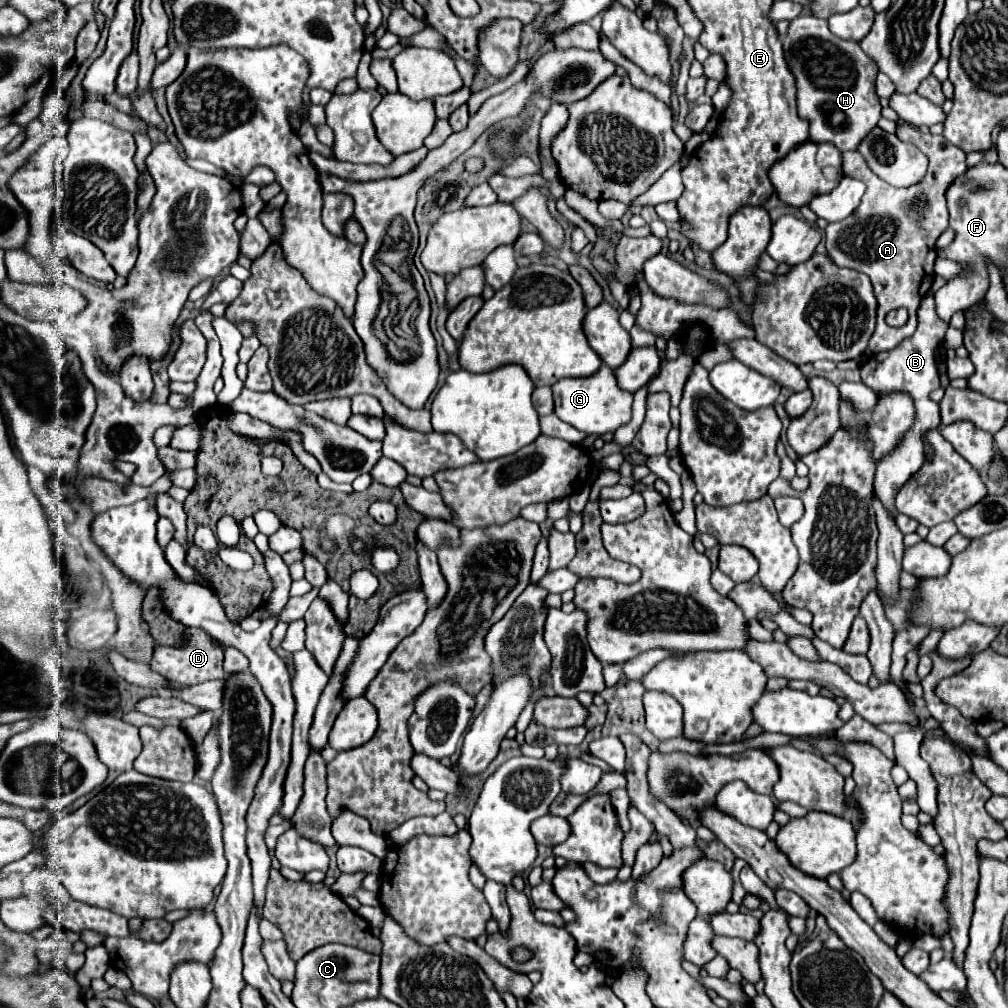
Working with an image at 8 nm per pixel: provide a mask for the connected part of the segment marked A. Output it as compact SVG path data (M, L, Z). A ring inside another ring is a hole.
M908 123L898 125L896 133L900 139L916 145L930 159L928 177L920 185L896 189L880 181L858 151L844 152L844 175L862 181L866 185L866 193L862 197L862 203L850 217L826 227L826 249L834 263L866 273L874 285L874 295L878 299L878 321L866 349L868 355L894 349L902 339L910 337L916 331L916 309L934 279L934 243L948 227L944 189L948 189L950 181L964 173L964 169L960 171L960 163L964 163L964 153L960 155L960 149L956 149L956 145L950 145L942 135L922 133L918 127L912 127ZM898 307L908 309L908 323L904 327L890 327L884 317L888 311Z

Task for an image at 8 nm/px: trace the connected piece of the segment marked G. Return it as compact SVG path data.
M602 365L594 375L580 377L580 379L560 379L552 385L554 395L554 413L588 435L604 435L614 433L620 425L630 421L630 407L632 407L632 393L620 389L616 385L614 371L608 365Z

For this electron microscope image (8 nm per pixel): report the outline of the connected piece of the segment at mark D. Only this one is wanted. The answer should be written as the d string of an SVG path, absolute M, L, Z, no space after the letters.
M186 629L184 643L180 647L156 645L150 667L170 681L184 683L184 685L196 685L196 683L204 683L212 679L222 679L224 677L222 661L224 661L224 649L214 637L210 637L204 629Z

